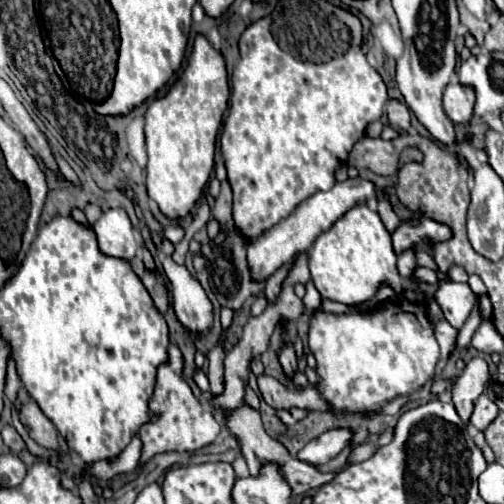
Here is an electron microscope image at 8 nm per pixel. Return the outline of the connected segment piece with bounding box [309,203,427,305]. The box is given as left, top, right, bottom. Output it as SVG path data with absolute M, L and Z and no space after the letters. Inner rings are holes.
M365 203L351 207L315 239L313 251L309 251L309 271L321 297L337 303L365 303L375 297L379 283L391 283L399 295L407 295L411 301L421 299L421 303L427 303L427 295L417 287L417 283L403 279L397 273L397 255L391 245L391 235L387 233L379 213L371 211Z

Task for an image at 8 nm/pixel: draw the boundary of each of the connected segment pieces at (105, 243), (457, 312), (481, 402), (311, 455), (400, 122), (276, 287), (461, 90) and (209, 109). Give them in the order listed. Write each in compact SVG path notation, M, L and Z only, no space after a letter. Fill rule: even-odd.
M123 209L105 211L93 225L99 249L105 255L119 259L133 259L137 255L137 241L133 235L133 225Z
M441 281L439 291L435 293L435 299L445 313L445 319L455 329L463 327L463 323L469 319L477 301L475 293L467 283L453 283L453 281Z
M484 392L475 403L470 424L484 432L485 429L493 423L495 417L497 417L497 405L495 405L495 403L489 399L487 393Z
M333 429L333 431L323 433L321 437L309 441L295 457L313 467L325 465L327 461L335 459L341 453L341 449L345 449L349 445L349 439L351 439L349 429Z
M389 99L387 101L387 117L389 117L389 123L395 127L395 129L401 129L401 131L407 131L411 127L411 115L409 115L409 109L405 103L397 101L397 99Z
M279 267L279 269L267 279L267 283L265 283L265 297L267 297L267 301L275 301L275 299L277 299L277 295L281 293L281 283L283 283L283 279L287 277L287 271L289 271L289 267Z
M449 83L443 93L443 109L453 123L469 123L473 117L475 89L461 83Z
M197 35L187 67L169 85L167 93L155 99L145 113L145 139L149 153L147 191L149 197L157 201L159 209L171 219L185 217L191 211L213 173L215 139L227 101L229 79L225 59L205 35Z

